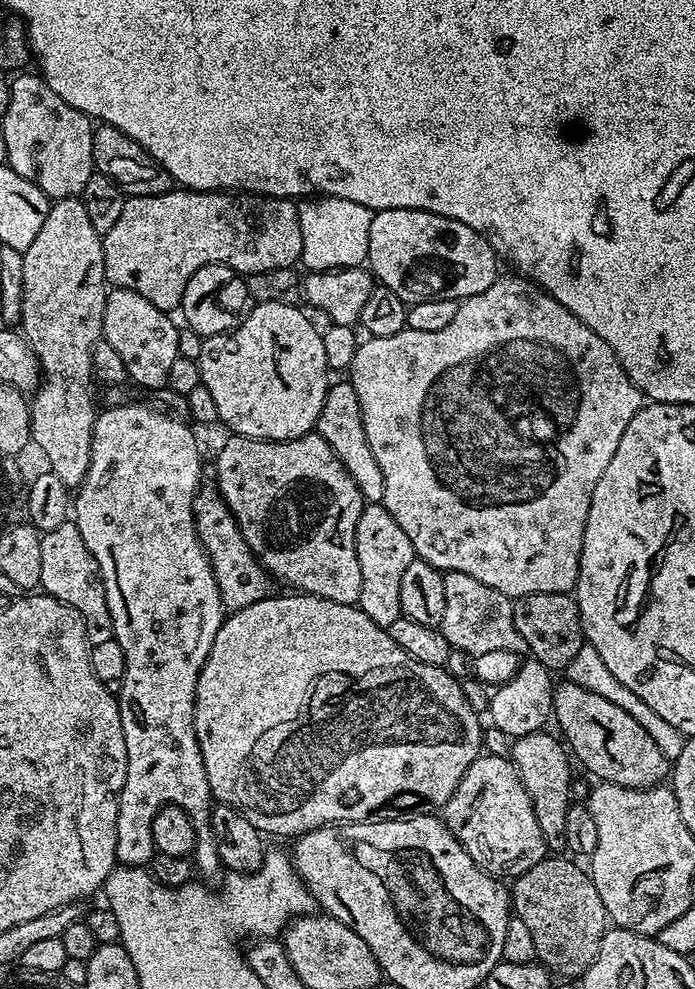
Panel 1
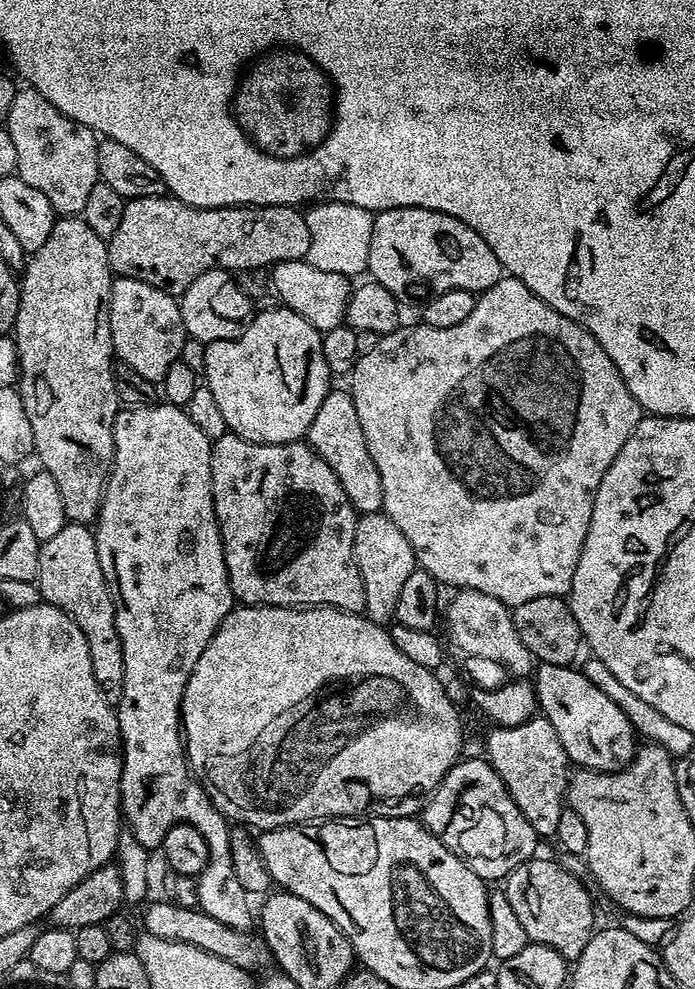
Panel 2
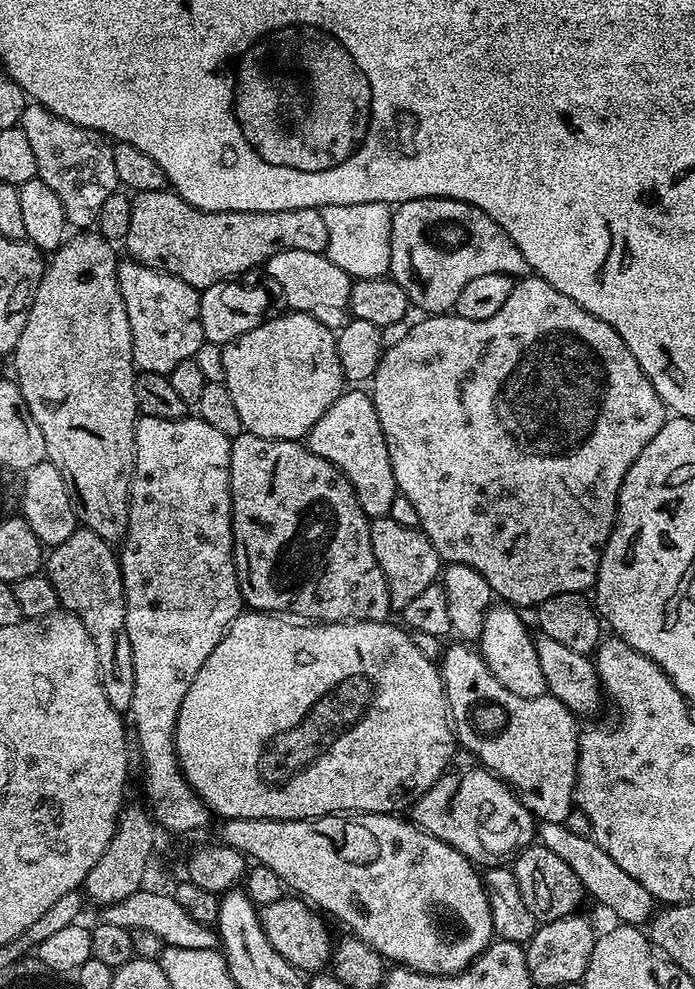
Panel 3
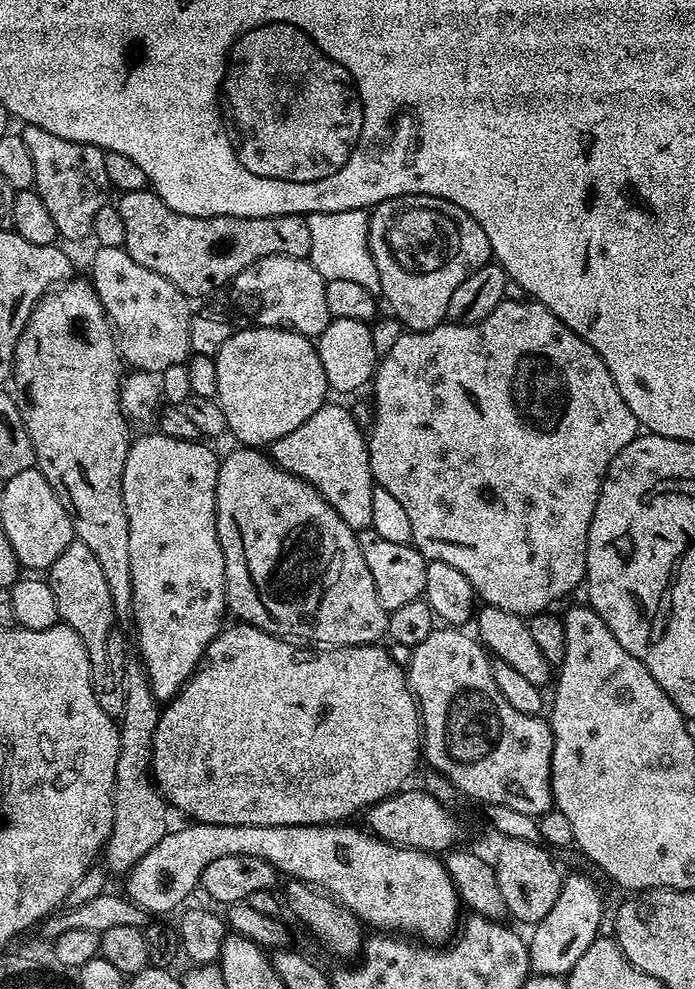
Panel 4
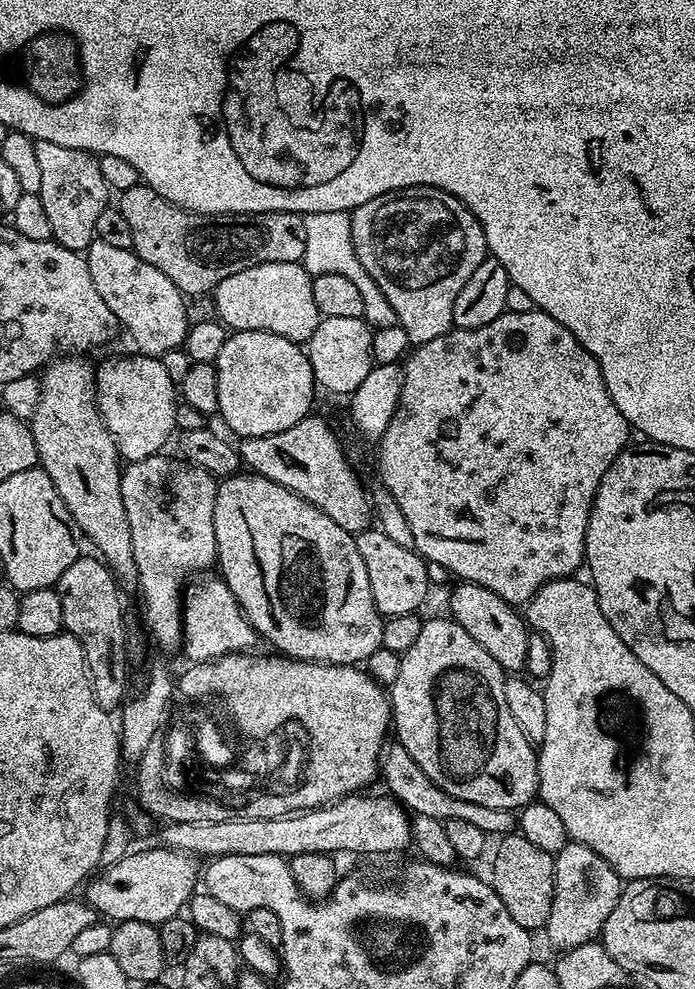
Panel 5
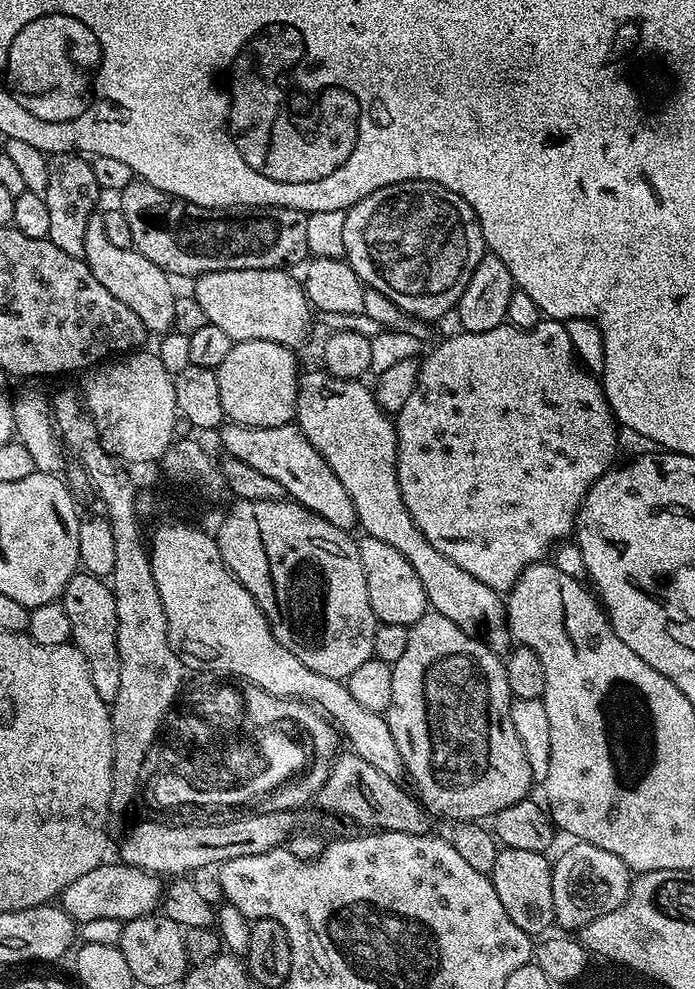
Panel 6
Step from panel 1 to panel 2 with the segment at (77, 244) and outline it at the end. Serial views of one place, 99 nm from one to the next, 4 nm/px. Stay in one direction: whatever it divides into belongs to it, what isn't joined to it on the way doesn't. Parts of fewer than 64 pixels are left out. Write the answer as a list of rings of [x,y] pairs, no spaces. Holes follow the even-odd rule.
[[[76,214],[53,223],[50,238],[27,257],[19,277],[20,305],[14,325],[18,391],[22,406],[26,406],[26,418],[30,418],[30,430],[34,430],[35,455],[40,455],[43,471],[58,482],[65,517],[73,524],[91,525],[95,521],[114,458],[114,418],[122,405],[116,393],[108,313],[113,279],[107,243]]]

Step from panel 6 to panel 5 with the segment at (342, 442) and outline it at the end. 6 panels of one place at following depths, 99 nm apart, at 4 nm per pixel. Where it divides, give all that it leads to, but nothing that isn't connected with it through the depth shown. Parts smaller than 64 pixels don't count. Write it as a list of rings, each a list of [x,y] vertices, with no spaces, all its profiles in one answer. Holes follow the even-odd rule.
[[[460,582],[455,585],[457,588],[448,596],[448,608],[451,619],[455,620],[498,666],[503,668],[505,673],[520,674],[524,672],[524,655],[528,645],[528,633],[530,631],[525,617],[520,616],[515,607],[507,604],[494,590],[486,590],[486,586],[478,586],[467,582]]]

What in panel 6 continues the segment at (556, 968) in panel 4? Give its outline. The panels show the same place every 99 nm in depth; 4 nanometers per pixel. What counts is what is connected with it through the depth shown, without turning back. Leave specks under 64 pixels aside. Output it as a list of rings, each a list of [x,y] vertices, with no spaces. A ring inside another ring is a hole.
[[[583,842],[569,845],[560,857],[555,857],[552,866],[554,914],[556,924],[564,927],[561,929],[579,930],[594,922],[594,918],[602,918],[602,914],[610,914],[610,910],[622,906],[634,876],[626,862],[622,862],[618,854],[610,854],[610,850],[601,850],[599,846]]]

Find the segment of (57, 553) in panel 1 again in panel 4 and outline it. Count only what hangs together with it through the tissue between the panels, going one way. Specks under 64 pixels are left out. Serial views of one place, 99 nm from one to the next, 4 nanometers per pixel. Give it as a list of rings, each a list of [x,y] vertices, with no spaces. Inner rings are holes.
[[[73,539],[72,544],[66,546],[66,550],[62,550],[62,554],[46,569],[46,579],[50,590],[54,590],[54,598],[58,598],[61,621],[71,626],[74,634],[78,634],[86,646],[98,706],[102,706],[108,716],[120,717],[126,706],[124,636],[120,633],[122,628],[116,619],[114,598],[110,596],[106,578],[102,575],[102,566],[98,566],[98,558],[94,558],[90,546]]]

